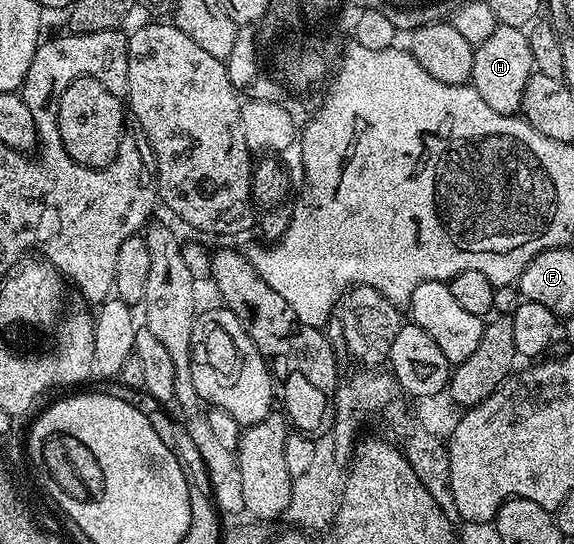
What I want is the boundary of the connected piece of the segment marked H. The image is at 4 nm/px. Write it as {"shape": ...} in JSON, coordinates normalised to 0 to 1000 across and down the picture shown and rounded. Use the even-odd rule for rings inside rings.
{"shape":[[[869,44],[864,55],[857,55],[852,70],[843,70],[843,77],[836,77],[828,86],[817,153],[829,165],[829,173],[836,173],[836,180],[843,180],[843,188],[850,188],[850,195],[857,195],[857,202],[864,202],[868,210],[894,213],[908,208],[913,158],[920,158],[920,143],[930,138],[932,131],[927,85],[920,85],[918,61],[906,51]]]}

